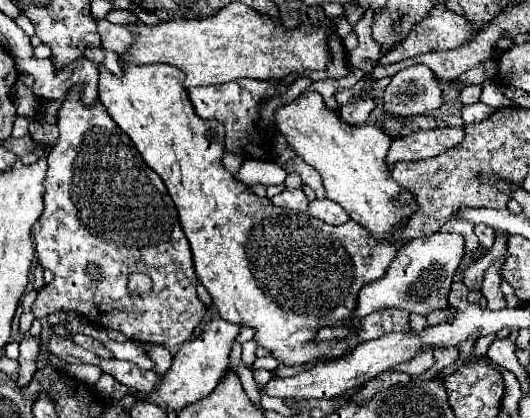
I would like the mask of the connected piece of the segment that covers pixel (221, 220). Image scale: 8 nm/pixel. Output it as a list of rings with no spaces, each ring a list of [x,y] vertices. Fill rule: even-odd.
[[[132,65],[124,67],[122,77],[116,77],[108,69],[100,67],[98,93],[100,103],[108,109],[108,115],[114,119],[114,123],[132,139],[150,169],[154,169],[162,177],[176,205],[182,231],[190,241],[196,275],[210,293],[218,315],[228,323],[252,327],[256,331],[254,341],[260,347],[268,349],[270,355],[286,367],[344,357],[362,341],[378,339],[386,333],[410,333],[408,313],[404,309],[382,309],[366,315],[366,319],[362,321],[354,321],[352,317],[362,285],[384,277],[388,265],[396,257],[398,247],[376,241],[356,221],[334,227],[308,213],[280,209],[272,205],[268,197],[256,197],[250,187],[236,181],[234,175],[222,167],[224,125],[220,125],[218,121],[204,121],[196,117],[192,103],[188,103],[182,81],[184,73],[180,69],[172,69],[170,65]],[[336,325],[344,325],[356,331],[356,343],[352,343],[352,337],[330,339],[320,343],[320,347],[324,349],[318,349],[318,343],[314,341],[316,333],[322,327]]]

